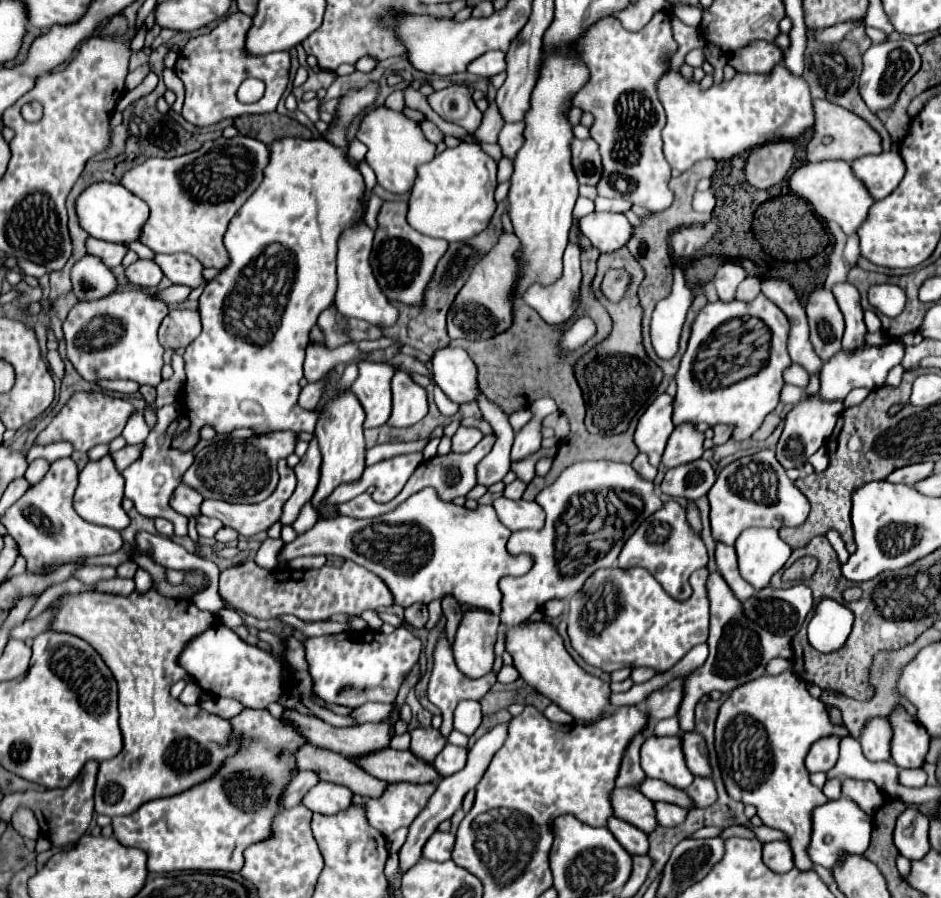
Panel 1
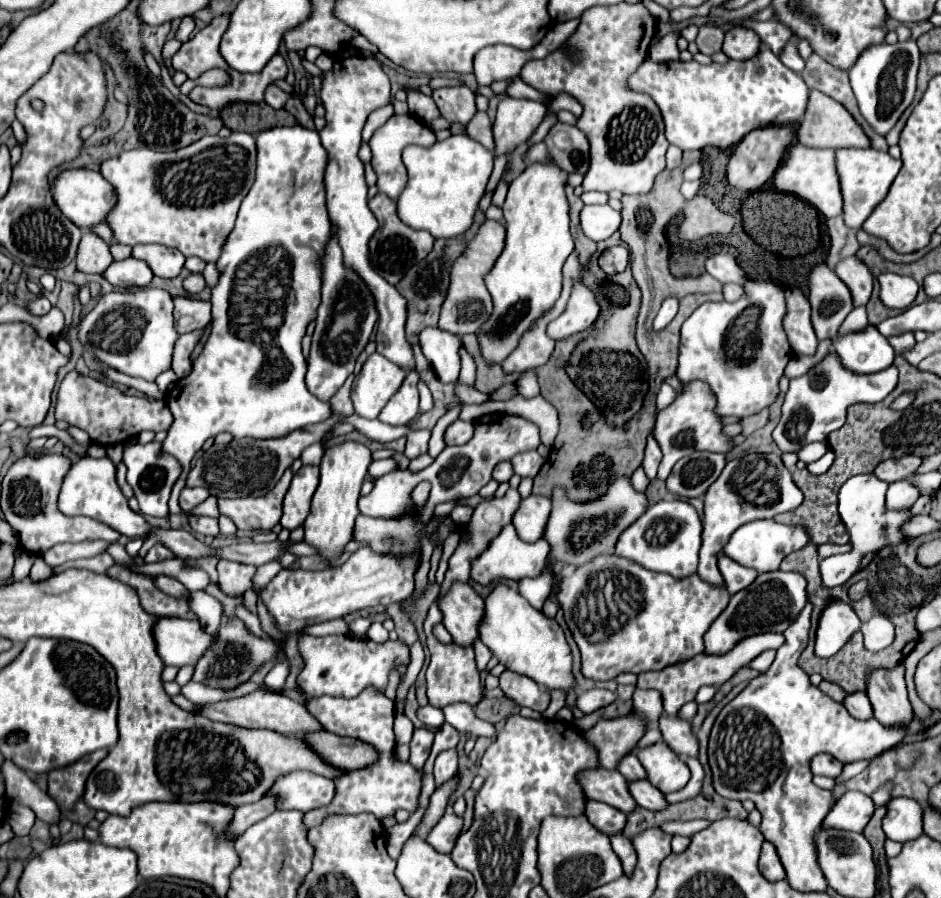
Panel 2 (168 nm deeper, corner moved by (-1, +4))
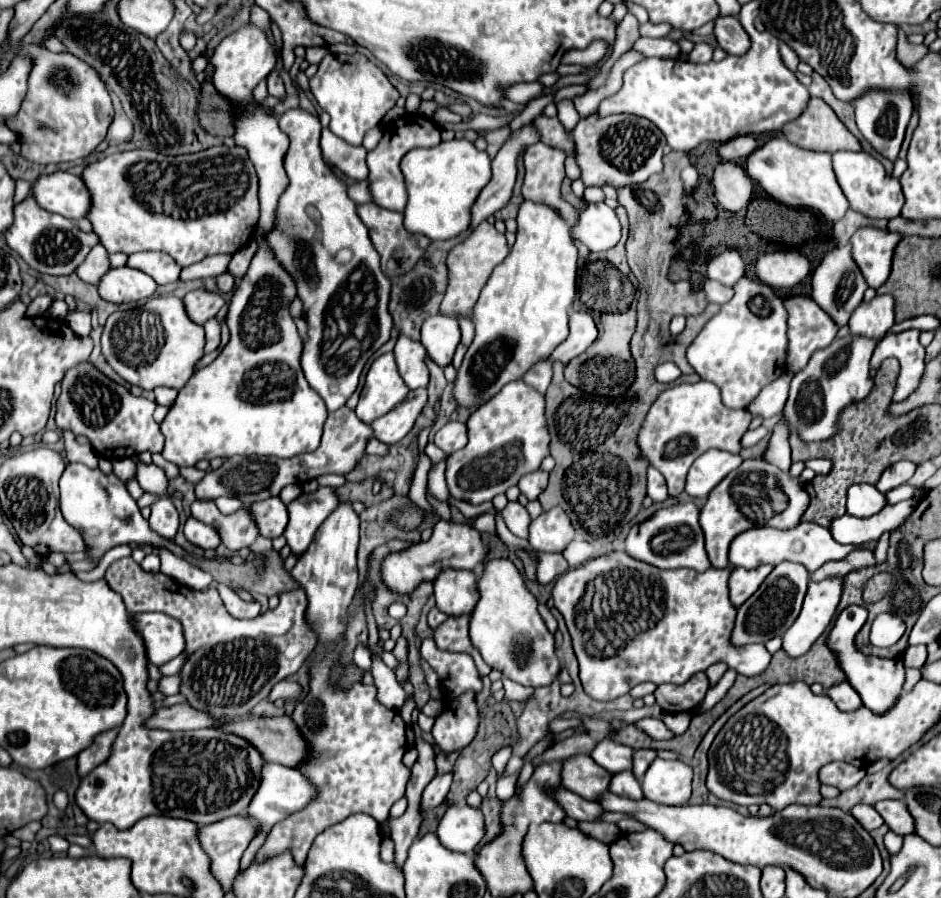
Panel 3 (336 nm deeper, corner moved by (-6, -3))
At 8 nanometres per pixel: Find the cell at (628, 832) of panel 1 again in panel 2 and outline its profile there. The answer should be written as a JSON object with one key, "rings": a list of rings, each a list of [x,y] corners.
{"rings":[[[594,800],[586,802],[586,818],[606,836],[622,834],[626,826],[626,816],[620,810],[602,802],[594,802]]]}

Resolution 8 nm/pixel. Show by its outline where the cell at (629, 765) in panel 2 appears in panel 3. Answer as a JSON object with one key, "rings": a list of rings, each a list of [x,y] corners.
{"rings":[[[609,737],[601,739],[597,743],[597,747],[593,749],[593,761],[597,765],[601,765],[603,769],[607,769],[609,773],[619,773],[619,771],[625,771],[625,769],[631,769],[631,761],[633,761],[633,749],[623,745],[623,743],[617,743]]]}

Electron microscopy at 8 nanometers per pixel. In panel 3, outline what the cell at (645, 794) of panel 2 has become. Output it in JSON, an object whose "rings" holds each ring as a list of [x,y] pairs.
{"rings":[[[621,771],[621,775],[611,775],[609,791],[615,795],[623,795],[629,799],[643,799],[643,791],[639,781],[633,777],[631,771]]]}

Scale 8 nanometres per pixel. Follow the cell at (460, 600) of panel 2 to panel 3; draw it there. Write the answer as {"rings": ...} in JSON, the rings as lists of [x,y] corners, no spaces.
{"rings":[[[441,569],[433,585],[437,607],[447,615],[471,613],[477,605],[477,579],[473,571]]]}

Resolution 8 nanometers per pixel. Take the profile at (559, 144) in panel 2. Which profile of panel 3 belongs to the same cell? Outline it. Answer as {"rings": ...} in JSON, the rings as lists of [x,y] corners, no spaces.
{"rings":[[[539,115],[537,119],[533,119],[533,125],[537,127],[537,131],[541,135],[541,141],[545,145],[565,149],[569,155],[573,155],[573,139],[565,133],[565,129],[563,129],[563,125],[559,123],[557,117]]]}

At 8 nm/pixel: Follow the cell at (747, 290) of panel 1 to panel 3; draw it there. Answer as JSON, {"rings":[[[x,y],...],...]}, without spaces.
{"rings":[[[705,279],[703,285],[701,285],[703,293],[705,293],[705,299],[709,303],[717,303],[717,305],[723,305],[727,303],[731,297],[733,297],[733,289],[731,287],[725,287],[717,281],[711,281],[711,279]]]}

